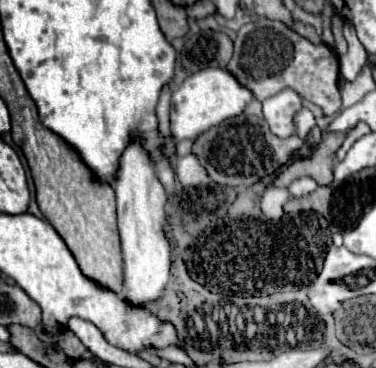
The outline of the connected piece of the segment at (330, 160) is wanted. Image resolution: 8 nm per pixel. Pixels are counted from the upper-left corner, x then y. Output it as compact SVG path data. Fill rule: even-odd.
M329 133L321 139L321 143L315 147L313 155L299 157L291 165L287 165L279 175L273 177L271 187L287 187L293 179L299 177L313 177L319 185L331 185L333 181L333 165L335 165L335 151L343 143L345 133Z

